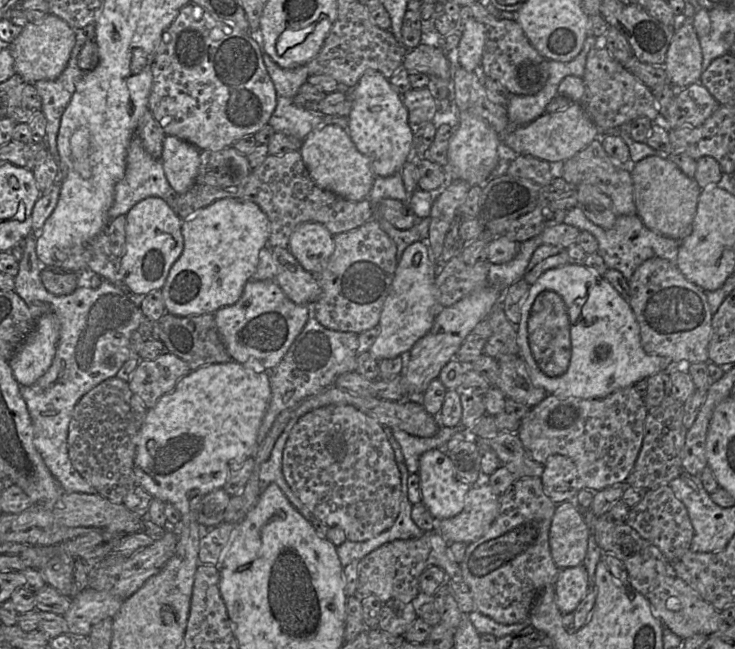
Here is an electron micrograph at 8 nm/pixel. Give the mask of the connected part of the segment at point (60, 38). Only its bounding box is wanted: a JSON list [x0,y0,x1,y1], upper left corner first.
[8,14,75,83]

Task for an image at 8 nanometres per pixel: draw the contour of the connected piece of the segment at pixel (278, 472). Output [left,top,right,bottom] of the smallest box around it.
[259,419,317,520]

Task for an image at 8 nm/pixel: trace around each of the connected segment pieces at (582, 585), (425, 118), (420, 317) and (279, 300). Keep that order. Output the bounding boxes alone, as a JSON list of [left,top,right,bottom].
[[554,565,588,614],[401,87,437,127],[368,241,443,361],[214,279,311,368]]

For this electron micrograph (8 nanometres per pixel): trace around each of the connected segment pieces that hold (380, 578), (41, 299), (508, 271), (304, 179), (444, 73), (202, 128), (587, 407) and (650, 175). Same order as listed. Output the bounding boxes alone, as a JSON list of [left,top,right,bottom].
[[356,530,462,604],[14,232,144,494],[488,235,541,294],[240,150,373,248],[403,44,451,78],[148,4,276,150],[518,385,648,490],[630,156,701,241]]

